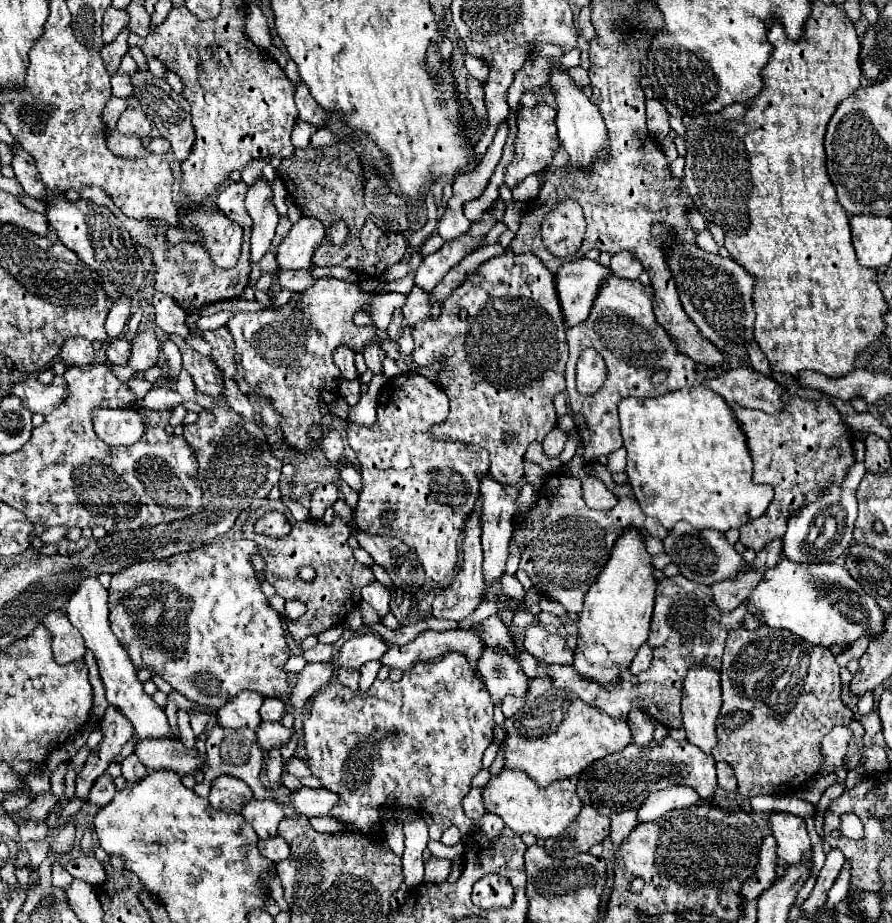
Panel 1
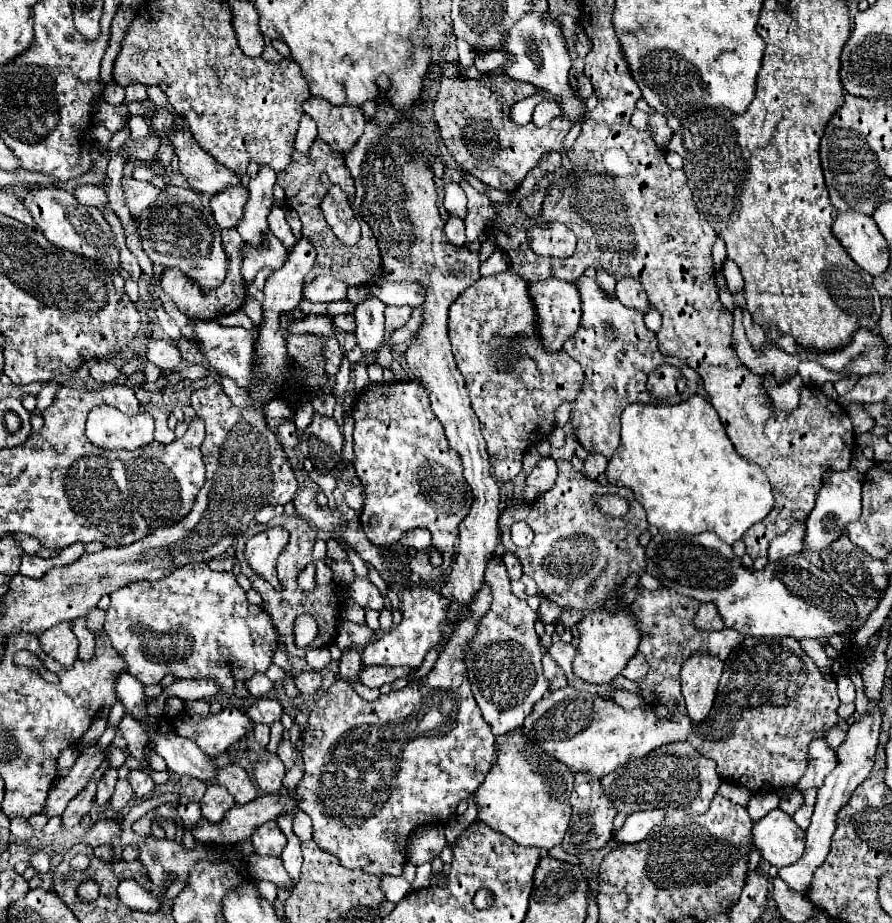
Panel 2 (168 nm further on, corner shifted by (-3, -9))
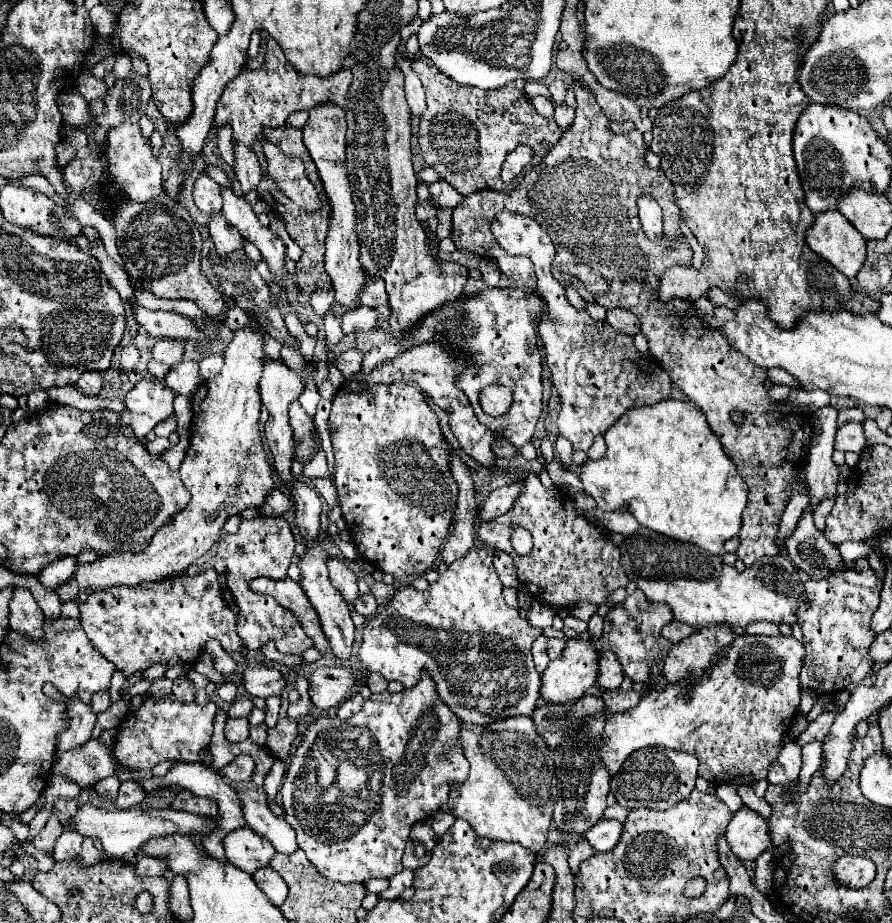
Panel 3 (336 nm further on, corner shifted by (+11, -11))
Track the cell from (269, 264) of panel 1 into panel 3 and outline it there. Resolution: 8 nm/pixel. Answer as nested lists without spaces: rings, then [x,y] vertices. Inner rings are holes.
[[[213,214],[209,220],[209,230],[211,230],[211,238],[215,242],[217,254],[221,258],[227,258],[231,252],[235,250],[243,250],[245,246],[245,238],[241,236],[241,232],[237,232],[237,228],[233,228],[221,214]]]

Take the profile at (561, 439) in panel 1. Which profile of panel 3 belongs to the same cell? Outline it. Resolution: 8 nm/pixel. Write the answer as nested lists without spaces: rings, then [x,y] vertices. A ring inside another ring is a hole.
[[[521,480],[513,482],[513,484],[505,484],[499,490],[493,490],[487,496],[483,508],[479,510],[479,520],[495,520],[497,516],[505,514],[511,508],[511,504],[517,502],[517,496],[521,496],[521,492],[523,492]]]

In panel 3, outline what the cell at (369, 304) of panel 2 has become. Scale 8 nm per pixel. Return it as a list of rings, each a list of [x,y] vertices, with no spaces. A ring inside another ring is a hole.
[[[319,104],[309,110],[309,120],[303,128],[303,142],[317,164],[319,176],[325,184],[325,192],[331,202],[331,226],[327,234],[327,252],[325,252],[325,270],[333,282],[335,300],[345,308],[353,310],[361,306],[359,294],[365,284],[365,274],[359,264],[359,242],[355,234],[355,204],[351,200],[351,188],[345,168],[345,112],[335,104]]]

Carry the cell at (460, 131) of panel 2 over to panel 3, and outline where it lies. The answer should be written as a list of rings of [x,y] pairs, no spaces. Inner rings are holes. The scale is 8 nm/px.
[[[421,59],[413,62],[411,67],[427,94],[427,110],[421,114],[419,124],[423,160],[463,196],[483,188],[503,190],[499,174],[509,152],[519,144],[527,144],[541,162],[563,134],[557,122],[539,116],[529,104],[529,98],[515,90],[513,84],[499,90],[481,90],[453,84],[453,80],[436,73]]]

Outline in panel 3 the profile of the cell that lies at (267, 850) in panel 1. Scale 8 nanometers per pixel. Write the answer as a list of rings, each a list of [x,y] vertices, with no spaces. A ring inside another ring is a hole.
[[[259,868],[259,872],[253,872],[253,880],[271,900],[271,904],[279,906],[287,898],[287,884],[273,868]]]

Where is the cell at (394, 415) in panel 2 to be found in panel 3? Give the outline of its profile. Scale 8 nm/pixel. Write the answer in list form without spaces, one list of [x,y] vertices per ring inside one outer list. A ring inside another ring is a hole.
[[[345,380],[341,384],[341,388],[337,390],[335,398],[333,398],[333,410],[331,410],[331,416],[329,416],[329,422],[333,422],[333,452],[335,452],[335,486],[337,486],[337,492],[339,492],[339,498],[341,498],[341,508],[343,508],[343,520],[347,522],[349,530],[351,530],[351,536],[353,536],[353,542],[357,546],[357,552],[367,560],[371,562],[375,568],[383,570],[385,574],[391,574],[395,578],[401,578],[403,574],[405,576],[415,576],[415,574],[425,574],[435,558],[437,558],[437,552],[439,552],[439,546],[441,542],[445,540],[445,536],[449,534],[449,526],[451,526],[451,516],[453,516],[453,510],[455,510],[455,502],[457,502],[457,484],[447,468],[447,458],[449,458],[449,452],[447,452],[447,444],[445,444],[445,438],[441,434],[441,428],[439,428],[439,420],[437,420],[437,414],[433,412],[433,408],[429,406],[429,398],[419,392],[415,386],[411,384],[405,384],[405,382],[397,382],[397,384],[365,384],[363,380]]]

